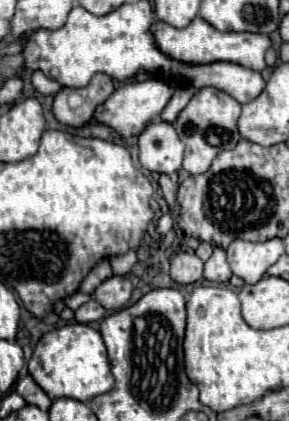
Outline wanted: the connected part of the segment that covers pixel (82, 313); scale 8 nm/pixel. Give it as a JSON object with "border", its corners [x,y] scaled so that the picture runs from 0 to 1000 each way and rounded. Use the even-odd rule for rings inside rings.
{"border":[[[318,708],[311,717],[284,722],[256,746],[263,746],[263,765],[284,765],[284,770],[304,770],[304,765],[332,765],[332,760],[353,760],[360,755],[360,732]]]}

